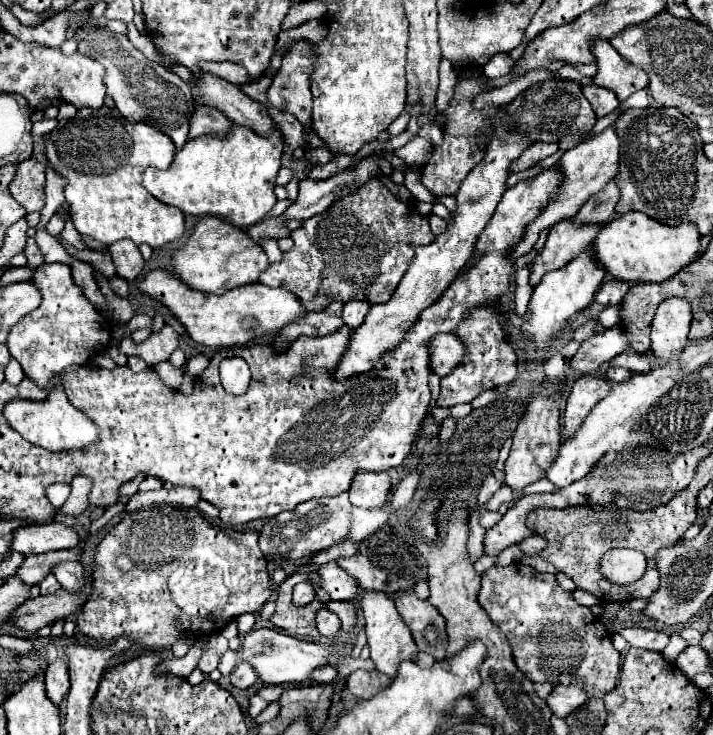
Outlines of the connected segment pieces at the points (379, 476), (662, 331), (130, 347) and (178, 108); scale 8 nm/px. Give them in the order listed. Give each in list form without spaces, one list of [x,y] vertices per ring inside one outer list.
[[[356,472],[350,486],[350,502],[358,508],[380,508],[388,500],[392,488],[386,472]]]
[[[666,298],[652,320],[652,352],[666,362],[674,362],[688,344],[692,308],[686,298]]]
[[[166,324],[160,332],[152,332],[152,336],[142,344],[134,344],[132,338],[126,336],[116,346],[126,356],[138,356],[138,358],[146,360],[146,364],[154,366],[162,360],[168,360],[168,356],[178,348],[178,338],[180,338],[178,332]]]
[[[84,22],[74,30],[74,36],[78,38],[80,52],[104,64],[104,84],[108,88],[108,94],[114,98],[120,114],[128,122],[148,122],[150,126],[156,126],[156,130],[172,138],[176,150],[182,150],[184,142],[188,140],[190,118],[194,114],[194,98],[190,86],[176,74],[168,72],[162,64],[144,58],[144,54],[136,50],[124,34],[114,34],[106,26],[98,28],[90,22]]]

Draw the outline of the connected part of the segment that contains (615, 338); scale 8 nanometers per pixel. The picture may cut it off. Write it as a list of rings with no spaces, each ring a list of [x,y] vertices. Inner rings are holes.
[[[612,326],[582,344],[582,348],[572,358],[572,368],[582,374],[590,374],[592,370],[602,366],[604,362],[610,362],[614,356],[622,354],[628,348],[630,342],[626,330],[622,330],[620,326]]]

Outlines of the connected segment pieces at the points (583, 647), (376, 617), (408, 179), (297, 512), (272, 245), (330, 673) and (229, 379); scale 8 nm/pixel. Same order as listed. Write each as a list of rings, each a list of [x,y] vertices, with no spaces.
[[[524,564],[494,566],[482,574],[478,604],[488,612],[490,620],[504,632],[504,636],[512,648],[518,670],[532,682],[550,682],[552,686],[584,682],[588,696],[594,696],[594,698],[602,698],[604,694],[614,690],[622,656],[620,656],[620,652],[614,650],[610,632],[590,612],[590,608],[580,606],[574,600],[572,592],[566,592],[564,588],[560,588],[554,574],[544,574],[544,572],[538,572]]]
[[[372,590],[372,592],[364,592],[360,598],[360,608],[366,620],[366,636],[368,636],[368,646],[370,646],[370,658],[376,664],[378,672],[384,672],[386,676],[394,676],[396,668],[400,662],[404,660],[412,660],[414,654],[418,652],[412,634],[408,630],[408,626],[404,624],[404,620],[400,618],[394,600],[390,600],[388,594]]]
[[[409,170],[405,174],[404,185],[416,200],[432,205],[437,203],[434,195],[422,184],[420,173],[417,170]]]
[[[348,492],[338,496],[314,498],[304,504],[298,504],[290,512],[282,512],[270,518],[260,532],[260,550],[266,560],[298,560],[308,558],[318,550],[330,548],[342,540],[346,540],[352,522],[352,504],[348,502]]]
[[[264,238],[264,240],[260,240],[260,246],[264,248],[264,252],[266,252],[266,256],[270,258],[270,262],[280,262],[280,258],[282,258],[282,250],[278,248],[278,242],[276,242],[276,240]]]
[[[322,666],[318,670],[314,670],[312,680],[318,684],[332,684],[336,678],[336,668],[334,666]]]
[[[238,356],[224,359],[220,364],[220,380],[228,394],[241,395],[250,384],[248,364]]]

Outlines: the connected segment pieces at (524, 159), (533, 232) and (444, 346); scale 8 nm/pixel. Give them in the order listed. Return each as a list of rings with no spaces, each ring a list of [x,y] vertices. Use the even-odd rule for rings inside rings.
[[[534,142],[514,164],[512,164],[512,172],[520,172],[520,170],[526,170],[530,168],[532,164],[536,164],[540,158],[546,158],[546,156],[552,156],[554,152],[558,150],[558,144],[554,142]]]
[[[614,124],[608,126],[604,132],[596,134],[594,138],[588,138],[588,140],[580,142],[578,146],[570,148],[570,150],[560,158],[560,162],[558,162],[558,164],[560,164],[560,170],[562,170],[562,174],[564,174],[564,182],[562,182],[564,186],[558,190],[556,198],[552,198],[552,202],[542,210],[542,214],[526,228],[528,234],[526,234],[524,240],[516,246],[518,252],[516,252],[514,256],[518,258],[518,256],[530,252],[532,246],[536,244],[536,240],[538,240],[538,234],[540,234],[544,228],[550,228],[550,226],[554,226],[556,222],[560,222],[560,220],[564,220],[564,218],[570,218],[570,214],[576,214],[576,212],[582,208],[582,204],[584,204],[590,196],[598,194],[598,192],[608,184],[608,180],[616,176],[618,162],[620,162],[620,140],[618,140],[618,136],[616,136]]]
[[[438,334],[430,342],[430,368],[440,378],[448,376],[468,352],[468,348],[458,340],[460,338],[456,338],[454,334]]]

